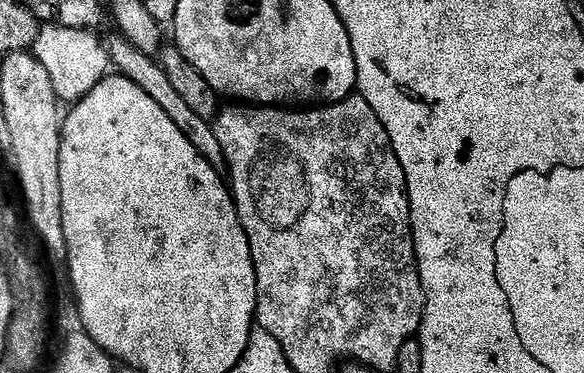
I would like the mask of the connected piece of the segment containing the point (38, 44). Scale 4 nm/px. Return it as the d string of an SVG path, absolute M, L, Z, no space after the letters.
M46 24L39 27L38 37L33 46L33 54L48 70L52 86L59 101L77 102L85 98L111 71L110 53L105 43L94 37L93 31L84 28L65 28L59 24Z

